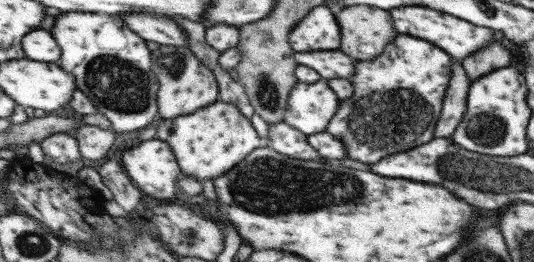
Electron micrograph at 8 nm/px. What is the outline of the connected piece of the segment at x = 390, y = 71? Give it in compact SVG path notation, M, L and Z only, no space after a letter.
M405 34L397 36L395 42L387 46L387 52L383 52L383 56L373 61L356 62L355 74L350 80L355 89L354 95L348 102L340 99L338 114L331 120L327 131L343 141L348 158L367 165L377 164L393 154L430 143L436 137L442 102L450 74L453 72L454 61L454 58L447 56L438 45L428 40L419 40Z

